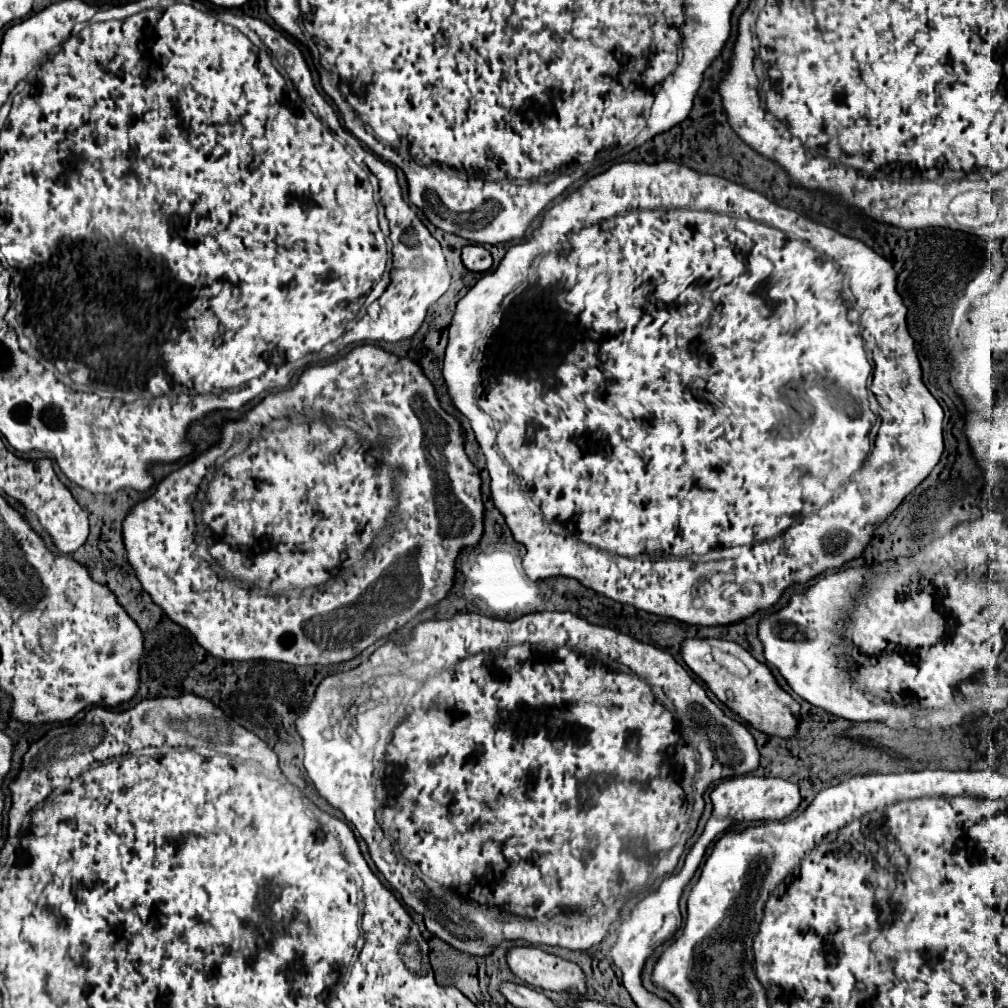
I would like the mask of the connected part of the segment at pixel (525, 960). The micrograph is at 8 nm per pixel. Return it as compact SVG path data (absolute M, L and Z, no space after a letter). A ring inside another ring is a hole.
M536 946L512 948L508 952L508 964L528 986L572 996L586 994L586 976L578 964L552 956Z

